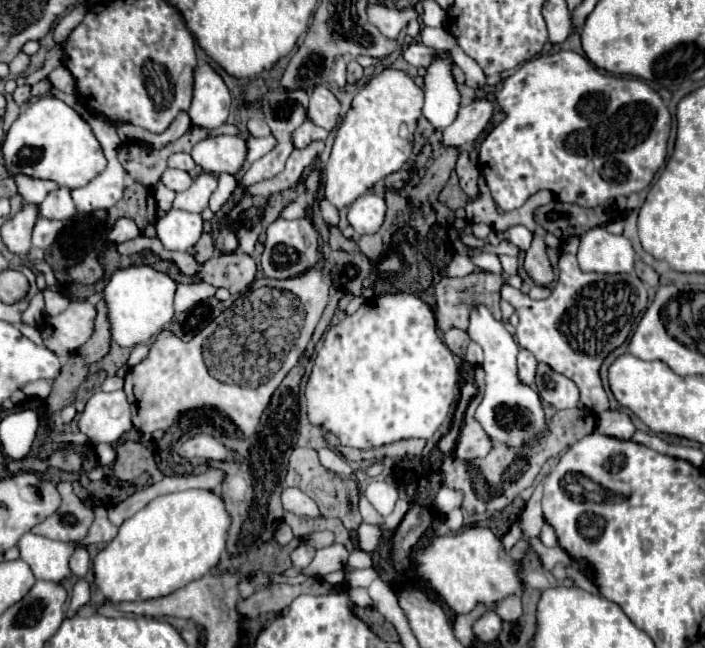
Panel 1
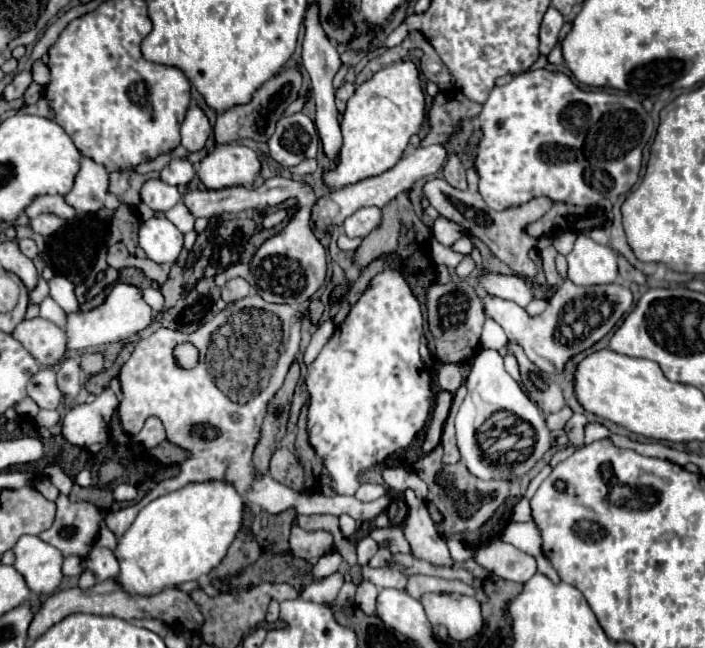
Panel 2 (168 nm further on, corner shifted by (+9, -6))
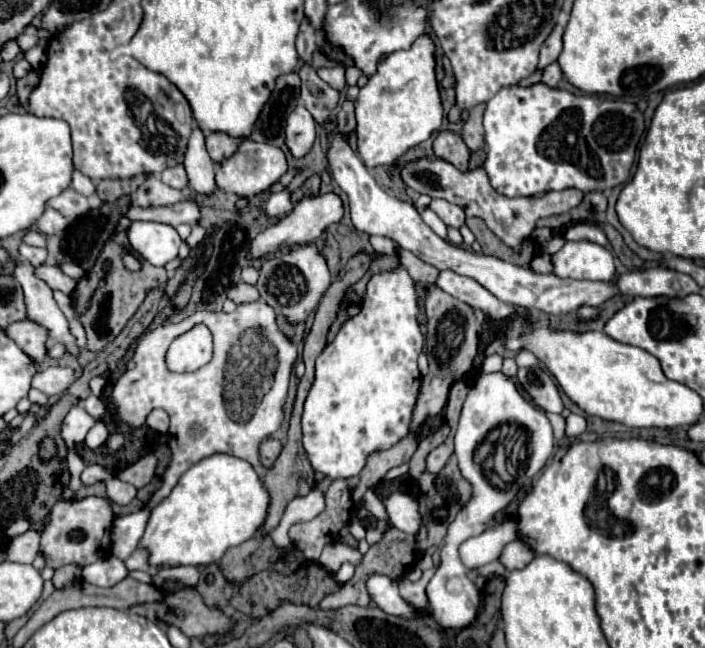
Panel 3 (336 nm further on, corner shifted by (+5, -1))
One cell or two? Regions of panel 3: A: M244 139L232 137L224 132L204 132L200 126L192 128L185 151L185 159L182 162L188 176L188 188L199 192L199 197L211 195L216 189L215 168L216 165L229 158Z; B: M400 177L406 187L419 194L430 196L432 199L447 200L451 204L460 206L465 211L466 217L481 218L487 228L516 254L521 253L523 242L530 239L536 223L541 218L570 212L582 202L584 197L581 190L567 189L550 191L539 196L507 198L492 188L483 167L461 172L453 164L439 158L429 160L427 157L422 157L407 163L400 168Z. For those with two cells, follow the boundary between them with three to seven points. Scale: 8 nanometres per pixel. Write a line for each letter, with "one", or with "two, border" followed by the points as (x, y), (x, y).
A: two, border (206, 132), (204, 136), (206, 151), (215, 165)
B: one

